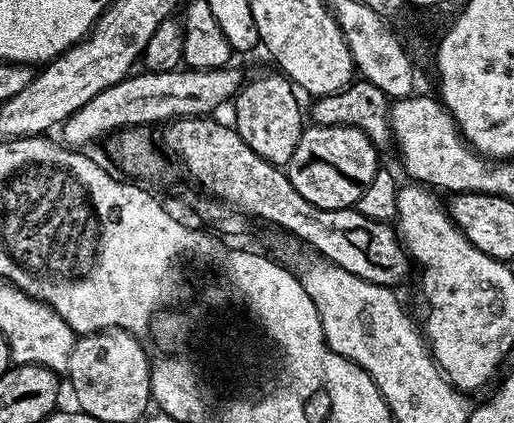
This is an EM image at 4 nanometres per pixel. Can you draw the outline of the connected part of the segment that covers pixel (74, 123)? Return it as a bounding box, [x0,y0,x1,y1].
[60,66,244,150]

